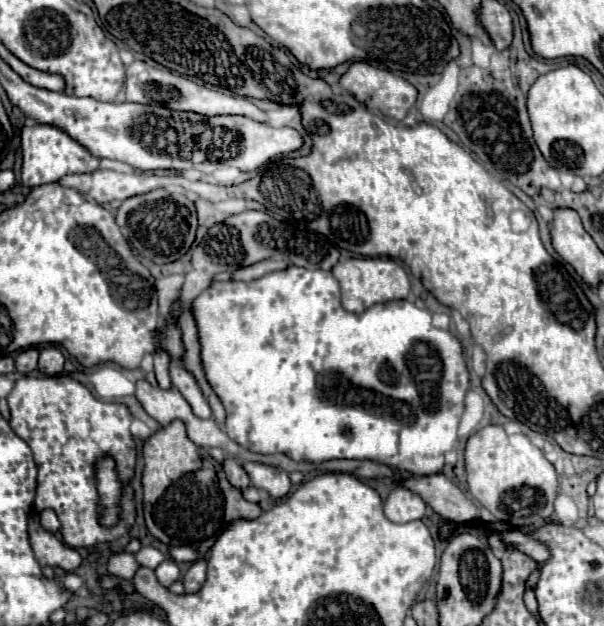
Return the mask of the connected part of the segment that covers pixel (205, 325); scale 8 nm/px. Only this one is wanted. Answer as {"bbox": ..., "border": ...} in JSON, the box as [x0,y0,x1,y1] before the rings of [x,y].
{"bbox":[196,266,470,476],"border":[[[288,266],[286,270],[266,274],[252,282],[214,282],[208,290],[204,290],[204,294],[200,294],[200,298],[196,298],[196,324],[200,326],[200,342],[204,342],[204,372],[208,374],[208,382],[212,382],[212,390],[216,390],[226,408],[224,430],[236,444],[244,446],[250,452],[282,452],[296,462],[310,464],[322,464],[342,458],[374,460],[398,470],[412,472],[416,476],[432,476],[442,472],[444,454],[456,446],[458,422],[464,412],[464,398],[470,386],[468,368],[458,338],[448,330],[432,326],[432,312],[426,308],[418,308],[408,300],[392,300],[376,304],[364,314],[346,312],[340,304],[340,284],[330,272]]]}

